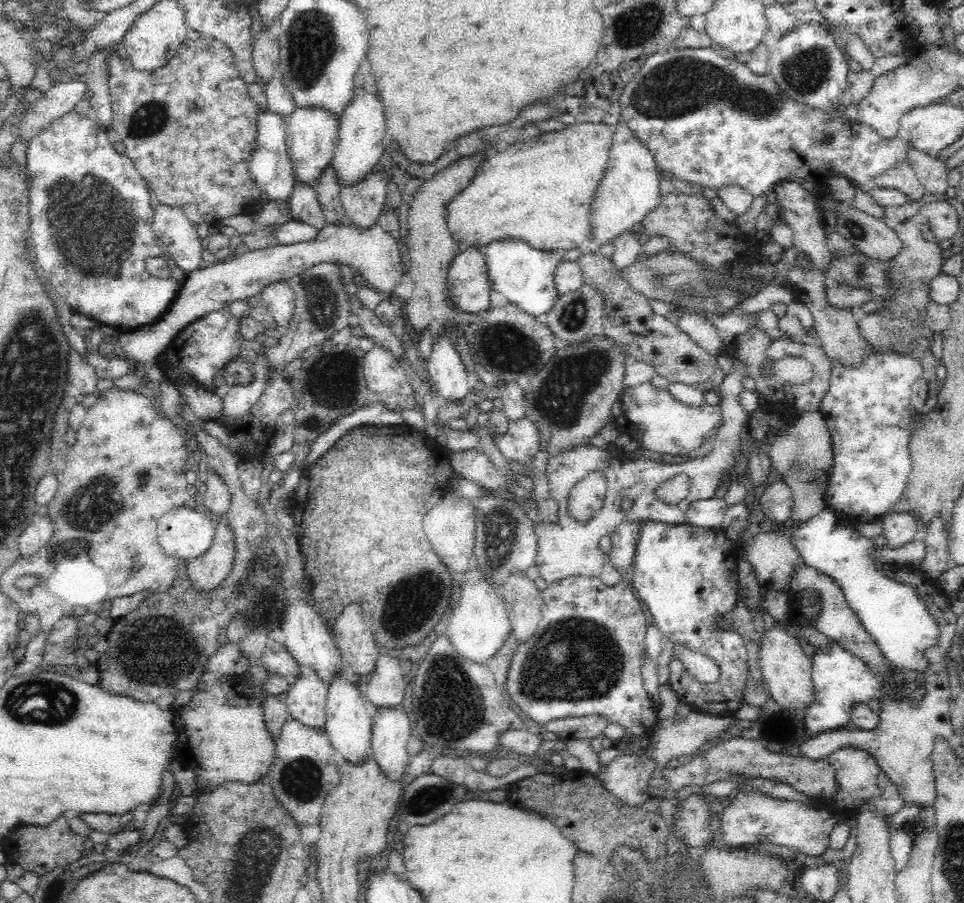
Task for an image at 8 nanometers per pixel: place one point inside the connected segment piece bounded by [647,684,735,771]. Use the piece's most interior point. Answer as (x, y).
(672, 738)

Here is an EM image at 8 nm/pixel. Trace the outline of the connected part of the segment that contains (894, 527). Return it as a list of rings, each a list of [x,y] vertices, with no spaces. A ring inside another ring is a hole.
[[[890,513],[881,520],[884,526],[884,538],[888,548],[898,548],[908,544],[921,528],[920,521],[912,513]]]

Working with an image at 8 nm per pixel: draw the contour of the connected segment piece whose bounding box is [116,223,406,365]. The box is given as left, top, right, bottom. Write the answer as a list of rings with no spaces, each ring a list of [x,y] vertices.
[[[326,224],[310,242],[278,244],[263,250],[246,252],[218,263],[205,264],[198,270],[187,273],[175,301],[160,319],[151,325],[119,335],[116,341],[122,346],[122,350],[127,354],[126,359],[131,363],[140,362],[143,365],[154,362],[156,356],[163,353],[188,324],[210,312],[226,309],[231,302],[254,296],[272,282],[292,280],[320,263],[347,264],[355,273],[366,278],[370,287],[383,295],[392,295],[394,285],[400,282],[406,273],[401,255],[394,237],[378,224],[366,230],[355,225]]]

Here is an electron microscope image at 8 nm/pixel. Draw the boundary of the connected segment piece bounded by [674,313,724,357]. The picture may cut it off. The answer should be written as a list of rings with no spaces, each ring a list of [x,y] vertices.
[[[690,313],[674,320],[678,328],[690,335],[694,343],[700,345],[704,351],[717,356],[724,348],[717,328],[708,319],[698,313]]]

